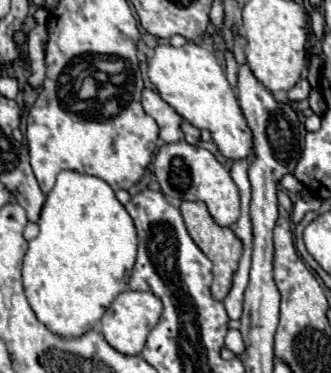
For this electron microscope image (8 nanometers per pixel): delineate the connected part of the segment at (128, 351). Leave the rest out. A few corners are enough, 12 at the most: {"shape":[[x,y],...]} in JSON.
{"shape":[[124,291],[102,317],[104,339],[138,355],[162,315],[152,293]]}

